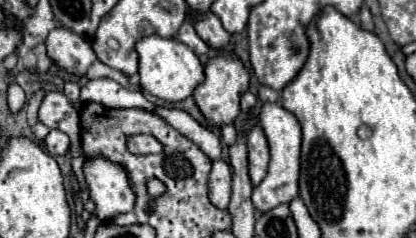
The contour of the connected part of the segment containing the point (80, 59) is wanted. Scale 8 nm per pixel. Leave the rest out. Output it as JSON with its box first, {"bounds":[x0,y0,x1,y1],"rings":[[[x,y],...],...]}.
{"bounds":[47,29,97,75],"rings":[[[53,29],[47,35],[47,55],[65,71],[75,73],[75,75],[85,75],[87,69],[93,65],[93,61],[97,59],[91,41],[65,29]]]}

